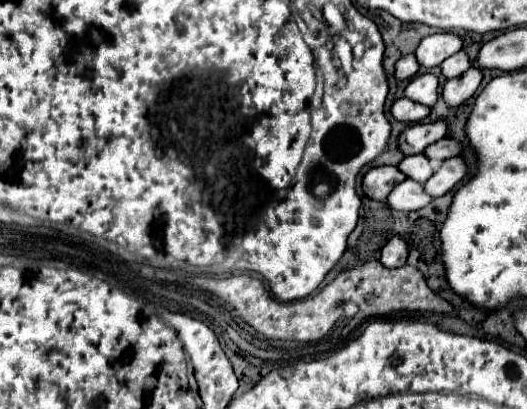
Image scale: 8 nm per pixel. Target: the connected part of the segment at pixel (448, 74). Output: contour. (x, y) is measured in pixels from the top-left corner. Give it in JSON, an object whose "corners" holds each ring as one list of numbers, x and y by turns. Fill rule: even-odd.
{"corners":[[456,52,454,56,450,56,450,58,446,58,446,62,440,66,442,68,442,76,444,78,456,78,456,76,460,76,460,74,464,74,468,68,470,68,470,62,468,62,468,56,466,56,466,52]]}

